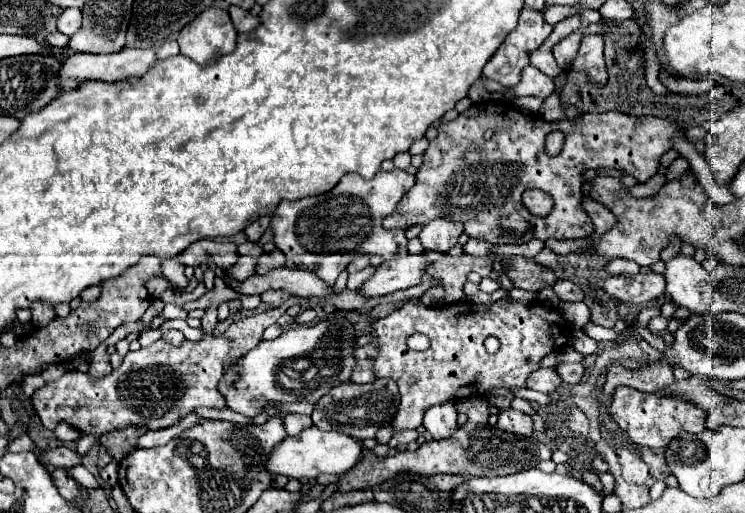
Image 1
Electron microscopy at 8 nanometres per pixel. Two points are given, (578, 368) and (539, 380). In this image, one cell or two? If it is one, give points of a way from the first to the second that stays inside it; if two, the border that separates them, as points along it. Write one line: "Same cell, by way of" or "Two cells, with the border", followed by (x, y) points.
Two cells, with the border (555, 368), (556, 373), (560, 376), (561, 382), (563, 384)

